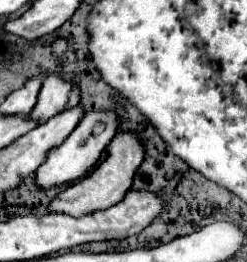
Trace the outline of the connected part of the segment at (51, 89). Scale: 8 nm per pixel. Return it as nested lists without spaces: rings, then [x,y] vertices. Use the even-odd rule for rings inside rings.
[[[51,75],[43,81],[37,105],[33,107],[29,117],[33,117],[33,121],[43,125],[45,121],[49,121],[49,117],[53,117],[53,113],[61,113],[61,109],[69,109],[77,103],[79,103],[77,85],[73,83],[69,85],[69,81]]]

